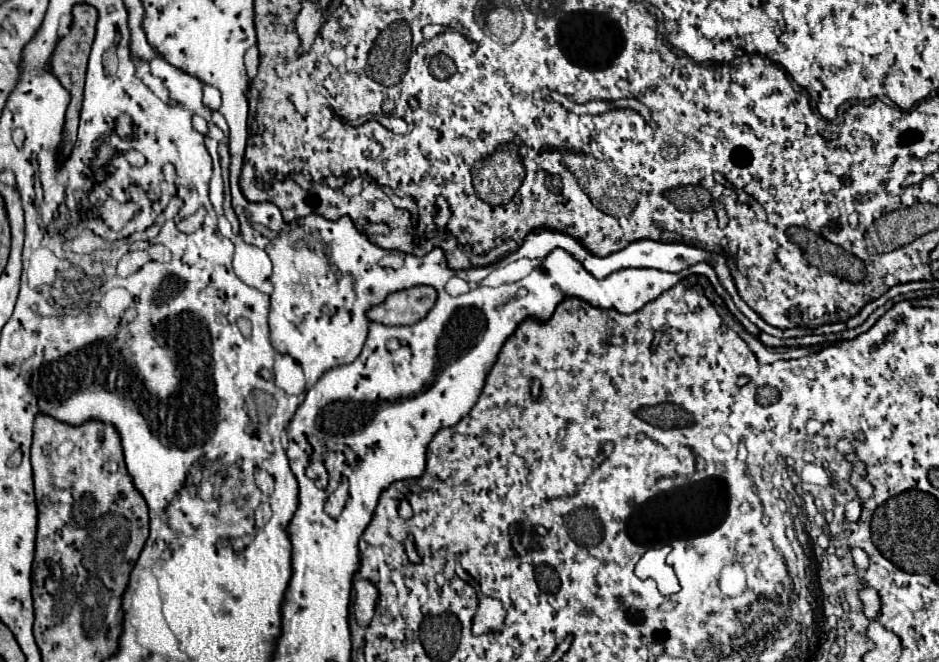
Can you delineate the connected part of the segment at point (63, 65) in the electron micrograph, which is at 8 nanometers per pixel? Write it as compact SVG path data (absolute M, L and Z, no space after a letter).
M87 3L73 7L73 23L69 35L65 35L51 57L51 67L55 75L77 75L75 67L87 67L91 45L95 39L97 9Z

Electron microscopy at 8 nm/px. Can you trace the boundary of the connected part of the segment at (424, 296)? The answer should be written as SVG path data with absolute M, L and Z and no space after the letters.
M411 287L389 295L381 305L373 307L367 317L383 325L415 325L435 305L437 291L433 287Z

